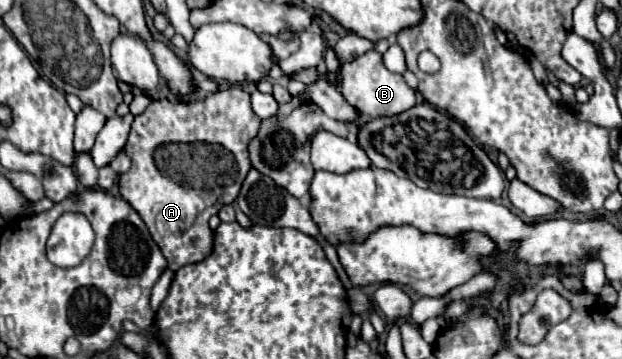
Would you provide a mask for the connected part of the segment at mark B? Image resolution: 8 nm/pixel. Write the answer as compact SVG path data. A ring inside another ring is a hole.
M373 50L365 52L355 62L343 64L341 66L341 74L343 74L343 82L339 84L341 94L345 96L345 100L353 108L357 108L367 118L395 116L395 114L401 114L403 110L409 110L417 102L415 100L415 92L407 86L403 76L395 74L395 72L389 72L383 66L383 62L381 62L381 54L377 54Z

